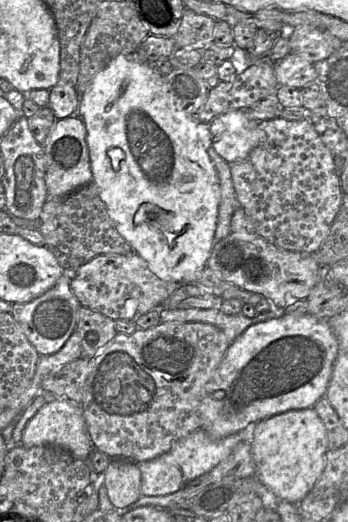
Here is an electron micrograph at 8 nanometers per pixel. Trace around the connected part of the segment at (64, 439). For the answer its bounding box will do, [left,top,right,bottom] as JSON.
[20,398,94,461]

